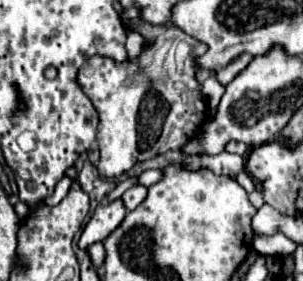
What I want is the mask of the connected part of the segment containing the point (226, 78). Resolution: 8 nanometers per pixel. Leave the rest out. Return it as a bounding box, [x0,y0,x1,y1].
[216,52,254,86]

